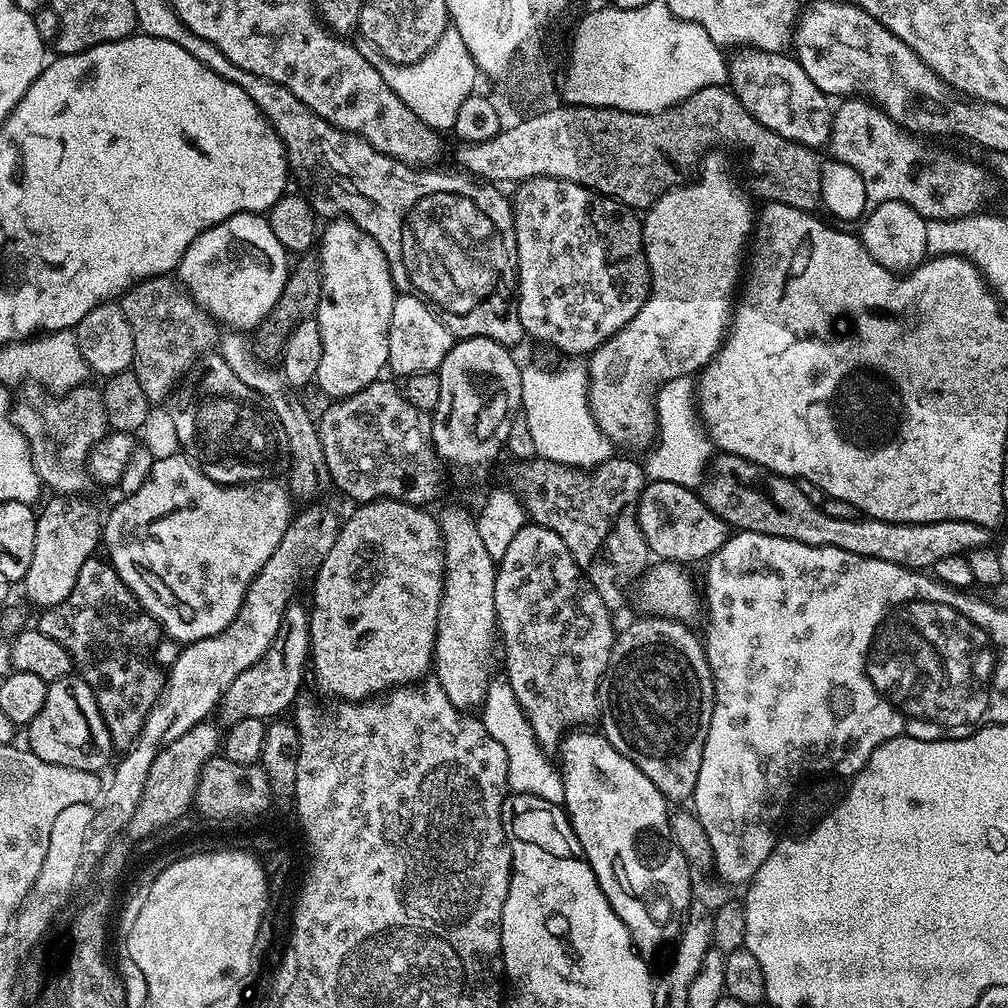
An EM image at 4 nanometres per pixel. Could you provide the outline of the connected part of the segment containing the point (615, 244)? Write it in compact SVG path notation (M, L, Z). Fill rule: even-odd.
M534 176L528 180L521 180L515 185L516 197L511 197L512 217L514 218L514 234L516 235L516 271L518 273L518 318L522 322L525 333L529 337L534 336L548 344L553 344L560 352L569 352L572 358L580 358L580 355L591 354L604 344L609 337L642 310L642 306L648 300L648 292L652 289L652 272L648 269L648 259L644 253L644 233L642 220L633 209L627 208L621 200L613 200L611 196L602 196L593 192L591 188L575 184L569 180L559 180L553 176Z

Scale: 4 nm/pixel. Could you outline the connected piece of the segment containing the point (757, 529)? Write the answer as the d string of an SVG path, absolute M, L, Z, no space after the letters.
M720 452L709 459L702 479L699 481L698 494L718 518L728 523L729 529L754 534L770 534L787 540L797 540L806 546L819 548L837 548L846 550L850 554L858 554L866 558L878 558L882 562L897 564L903 568L913 570L931 570L942 558L963 556L971 548L981 548L989 543L989 529L978 526L969 520L943 520L942 522L928 522L926 524L895 524L885 520L861 518L847 520L846 518L830 518L819 503L815 504L795 479L786 476L777 476L768 472L762 466L750 462L733 452Z

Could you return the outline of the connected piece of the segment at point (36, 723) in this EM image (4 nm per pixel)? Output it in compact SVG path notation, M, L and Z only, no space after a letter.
M75 674L49 683L46 702L43 703L42 710L38 710L38 714L34 714L32 721L26 725L26 732L28 751L42 758L42 762L95 773L99 773L100 768L107 769L113 763L112 739L98 710L98 702L88 683Z

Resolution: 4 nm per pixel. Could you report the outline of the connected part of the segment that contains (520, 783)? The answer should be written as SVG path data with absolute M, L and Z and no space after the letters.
M489 679L488 693L482 705L483 712L482 722L486 726L490 738L494 738L494 742L498 742L498 746L502 746L502 750L506 750L509 789L518 794L534 794L534 798L546 798L546 802L563 805L563 775L557 770L557 767L555 770L548 762L549 755L534 738L528 719L522 706L518 706L518 698L514 698L514 690L508 685L507 679Z

